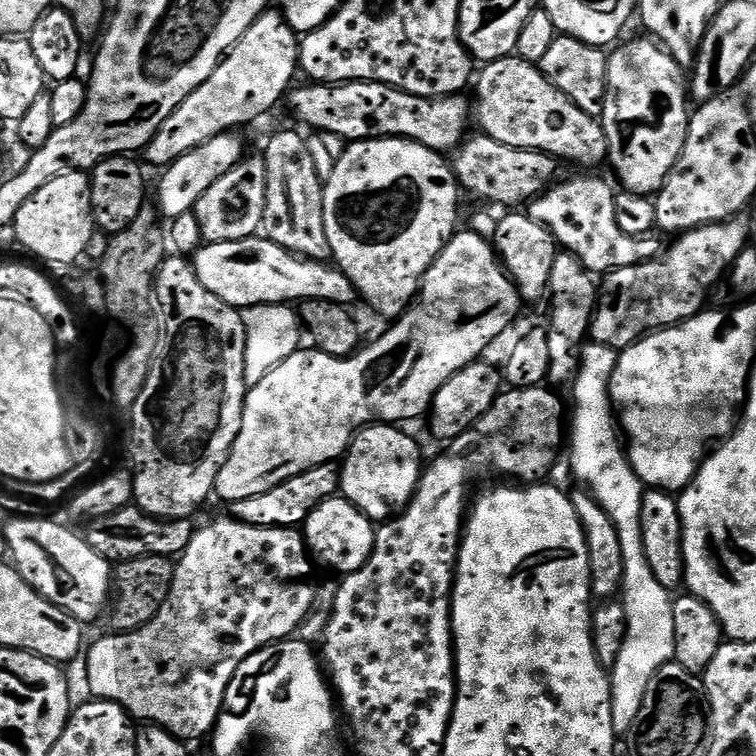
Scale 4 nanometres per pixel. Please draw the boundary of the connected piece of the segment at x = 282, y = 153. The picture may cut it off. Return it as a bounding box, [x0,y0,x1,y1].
[262,132,332,261]

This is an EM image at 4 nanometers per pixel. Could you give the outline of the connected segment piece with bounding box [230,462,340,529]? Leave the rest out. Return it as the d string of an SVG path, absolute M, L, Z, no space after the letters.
M319 464L302 474L294 474L294 478L286 478L286 482L274 486L274 490L266 490L266 494L254 494L254 498L231 501L230 515L232 519L241 520L250 526L299 529L319 504L337 495L339 491L340 464Z

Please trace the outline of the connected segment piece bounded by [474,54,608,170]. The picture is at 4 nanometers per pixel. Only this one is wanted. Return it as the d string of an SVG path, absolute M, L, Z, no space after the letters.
M513 54L501 60L489 60L479 69L474 80L476 100L474 96L474 120L480 123L479 131L483 135L494 138L494 142L502 142L506 146L526 148L529 152L545 152L556 157L557 161L573 160L576 164L585 164L585 169L592 170L595 164L604 164L608 158L608 143L604 128L597 117L586 114L562 94L548 79L540 73L539 67Z

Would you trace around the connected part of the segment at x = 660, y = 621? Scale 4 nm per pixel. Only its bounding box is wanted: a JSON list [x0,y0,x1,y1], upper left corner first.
[570,342,676,734]

